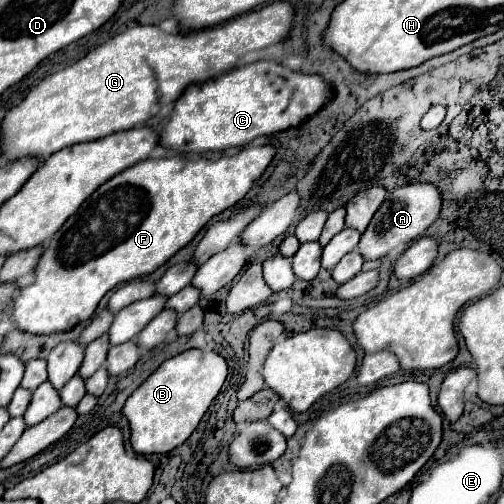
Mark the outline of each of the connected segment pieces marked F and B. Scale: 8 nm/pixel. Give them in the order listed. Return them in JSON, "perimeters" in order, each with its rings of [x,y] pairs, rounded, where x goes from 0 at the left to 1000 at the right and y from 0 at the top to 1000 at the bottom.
{"perimeters":[[[[544,288],[484,292],[472,308],[437,315],[369,315],[345,308],[278,319],[222,351],[210,367],[194,371],[187,387],[179,387],[179,399],[171,395],[171,403],[163,403],[155,423],[143,427],[91,486],[87,506],[71,530],[71,558],[48,569],[28,597],[24,625],[36,653],[71,665],[99,665],[111,657],[135,657],[147,645],[175,637],[190,617],[198,593],[218,573],[310,538],[345,502],[373,486],[425,427],[484,395],[484,387],[500,375],[504,359],[512,359],[532,335],[544,308]]],[[[405,692],[365,696],[325,716],[250,796],[246,823],[262,851],[262,891],[278,903],[337,899],[361,883],[397,831],[413,815],[425,788],[437,780],[452,744],[452,724],[440,704]]]]}

